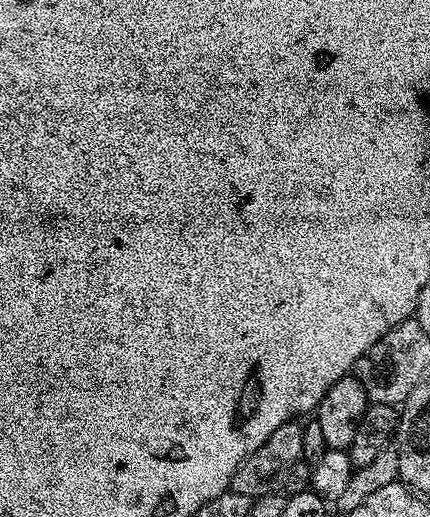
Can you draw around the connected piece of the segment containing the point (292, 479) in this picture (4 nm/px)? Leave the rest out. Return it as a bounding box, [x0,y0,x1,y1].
[231,420,311,498]

